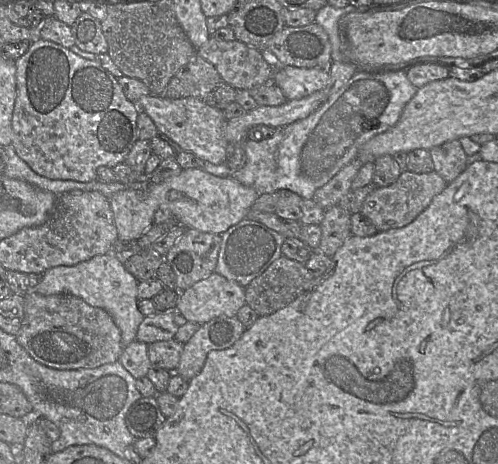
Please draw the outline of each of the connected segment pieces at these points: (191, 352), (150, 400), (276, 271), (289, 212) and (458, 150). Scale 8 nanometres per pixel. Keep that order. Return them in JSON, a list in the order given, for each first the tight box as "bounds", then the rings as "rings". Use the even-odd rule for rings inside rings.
[{"bounds":[175,316,245,380],"rings":[[[219,316],[202,324],[183,345],[175,373],[187,380],[192,379],[201,372],[210,351],[231,347],[245,330],[236,316]]]},{"bounds":[126,396,166,438],"rings":[[[156,396],[141,397],[129,409],[126,424],[132,435],[137,438],[155,437],[166,417],[161,412]]]},{"bounds":[245,255,314,316],"rings":[[[282,255],[245,287],[246,304],[259,316],[270,315],[307,291],[314,278],[304,264]]]},{"bounds":[251,189,302,221],"rings":[[[281,189],[273,193],[259,195],[251,209],[299,221],[302,216],[302,201],[302,197],[298,194]]]},{"bounds":[430,139,467,183],"rings":[[[458,139],[430,149],[434,171],[447,183],[457,178],[467,167],[467,155]]]}]

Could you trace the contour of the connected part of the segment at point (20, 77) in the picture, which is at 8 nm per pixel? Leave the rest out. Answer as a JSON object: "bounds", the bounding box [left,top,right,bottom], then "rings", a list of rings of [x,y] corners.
{"bounds":[12,38,139,182],"rings":[[[42,38],[31,42],[30,47],[17,60],[16,65],[16,100],[12,117],[13,138],[12,146],[16,154],[24,160],[27,165],[38,175],[58,180],[73,180],[78,182],[90,182],[96,180],[96,170],[98,167],[112,168],[119,163],[124,163],[125,158],[132,149],[137,137],[137,117],[139,108],[136,103],[129,101],[118,80],[96,60],[87,60],[73,53],[69,48],[65,48],[55,42]]]}

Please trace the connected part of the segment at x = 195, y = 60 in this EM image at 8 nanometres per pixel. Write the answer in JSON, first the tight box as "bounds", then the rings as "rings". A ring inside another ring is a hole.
{"bounds":[163,54,221,100],"rings":[[[196,54],[170,79],[163,96],[168,99],[193,97],[204,100],[221,83],[215,67]]]}

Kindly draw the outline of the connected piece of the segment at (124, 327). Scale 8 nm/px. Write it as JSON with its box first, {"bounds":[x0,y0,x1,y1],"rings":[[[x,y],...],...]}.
{"bounds":[29,254,145,348],"rings":[[[101,254],[94,256],[89,260],[82,261],[76,265],[57,266],[48,269],[43,273],[42,280],[35,287],[35,289],[29,289],[29,291],[37,292],[38,294],[43,296],[70,294],[81,298],[91,306],[104,309],[110,314],[115,324],[119,328],[121,332],[121,344],[122,347],[125,348],[132,341],[136,340],[138,327],[145,317],[138,309],[138,283],[139,281],[125,269],[124,264],[117,257],[110,254]]]}

